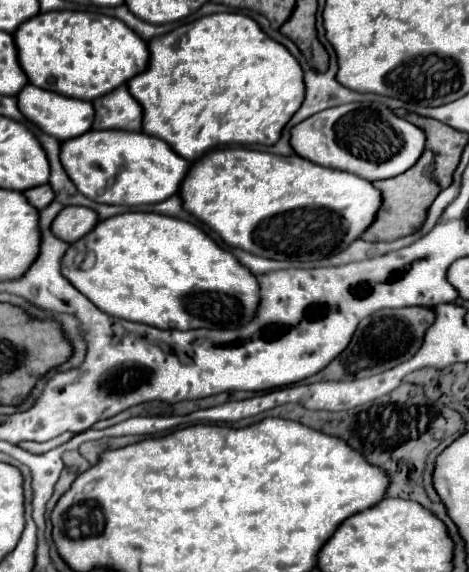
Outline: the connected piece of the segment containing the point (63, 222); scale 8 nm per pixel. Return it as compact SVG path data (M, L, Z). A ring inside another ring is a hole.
M70 206L70 208L64 208L56 216L56 220L52 224L52 232L60 240L72 244L72 242L80 240L82 236L86 236L88 232L92 232L92 228L98 222L100 222L100 218L94 210L84 208L84 206Z

